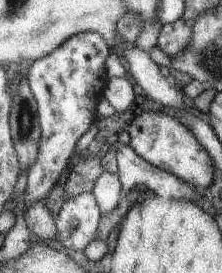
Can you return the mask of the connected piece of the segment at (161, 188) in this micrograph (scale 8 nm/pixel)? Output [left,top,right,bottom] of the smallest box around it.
[115,145,201,202]

